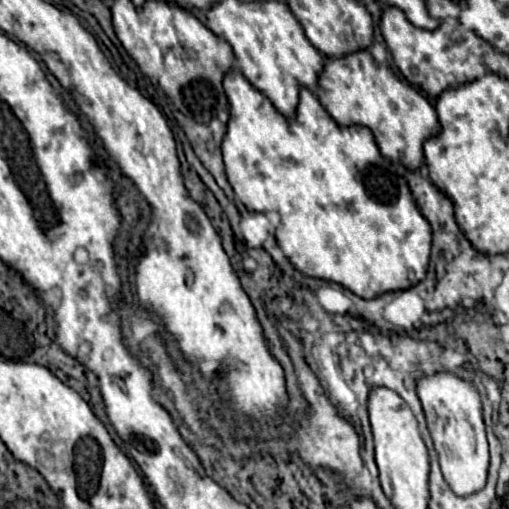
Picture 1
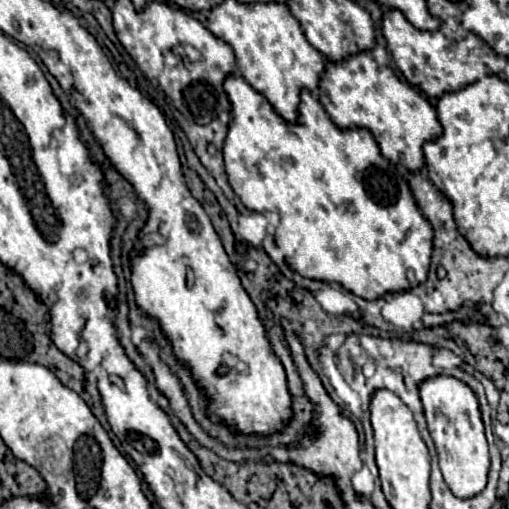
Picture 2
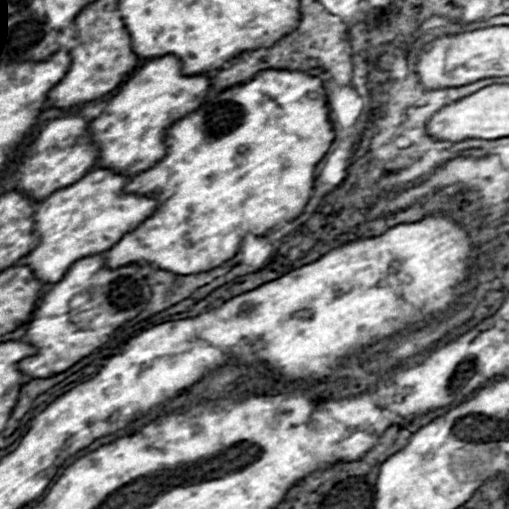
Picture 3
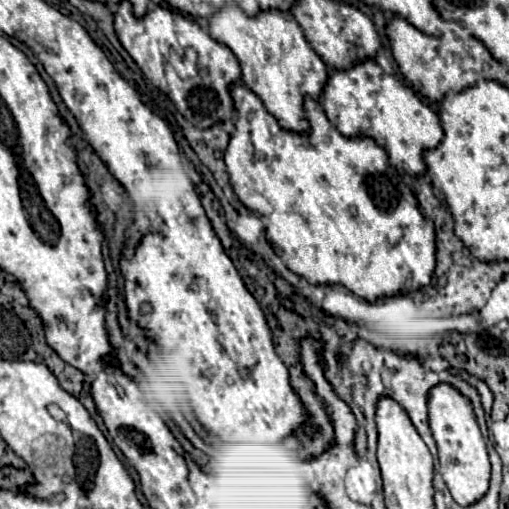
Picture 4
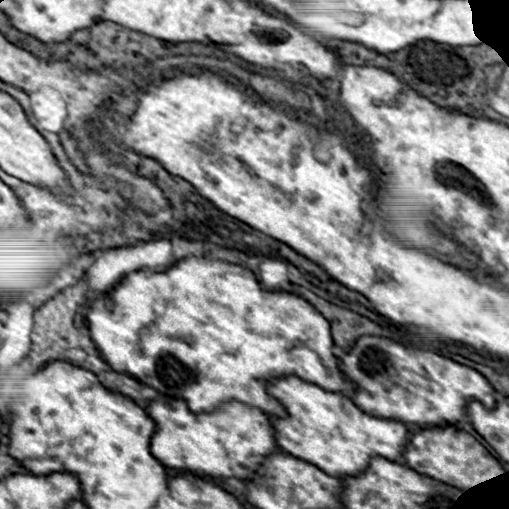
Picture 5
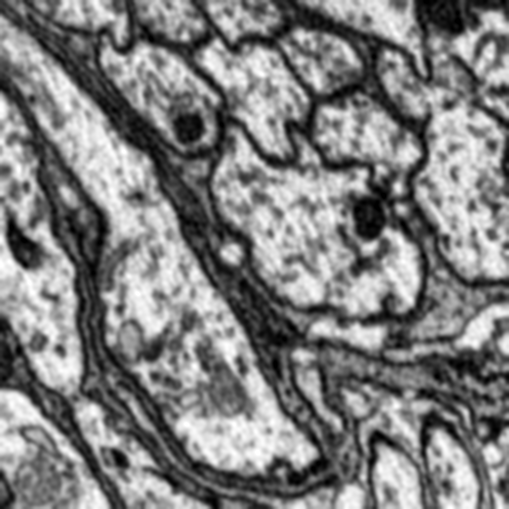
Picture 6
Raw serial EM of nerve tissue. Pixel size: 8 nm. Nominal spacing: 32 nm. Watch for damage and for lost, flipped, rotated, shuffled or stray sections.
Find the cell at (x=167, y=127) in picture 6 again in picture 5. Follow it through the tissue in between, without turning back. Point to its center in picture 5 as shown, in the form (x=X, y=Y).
(x=368, y=365)

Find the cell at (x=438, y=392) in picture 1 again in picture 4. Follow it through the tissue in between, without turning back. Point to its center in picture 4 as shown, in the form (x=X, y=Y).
(x=465, y=460)

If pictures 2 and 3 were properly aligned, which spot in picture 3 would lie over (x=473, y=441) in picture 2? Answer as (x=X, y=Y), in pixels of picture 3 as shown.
(x=480, y=41)

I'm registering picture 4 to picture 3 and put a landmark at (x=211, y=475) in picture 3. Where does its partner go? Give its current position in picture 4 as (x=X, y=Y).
(x=25, y=196)

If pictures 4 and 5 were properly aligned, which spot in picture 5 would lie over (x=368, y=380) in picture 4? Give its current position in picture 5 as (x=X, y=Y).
(x=94, y=202)

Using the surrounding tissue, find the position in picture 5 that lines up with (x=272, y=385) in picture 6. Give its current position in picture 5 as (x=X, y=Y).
(x=174, y=176)

